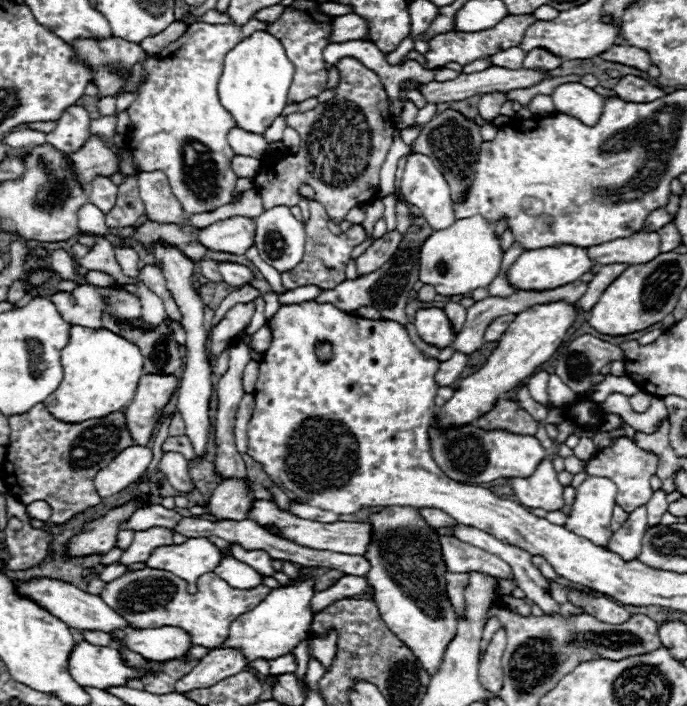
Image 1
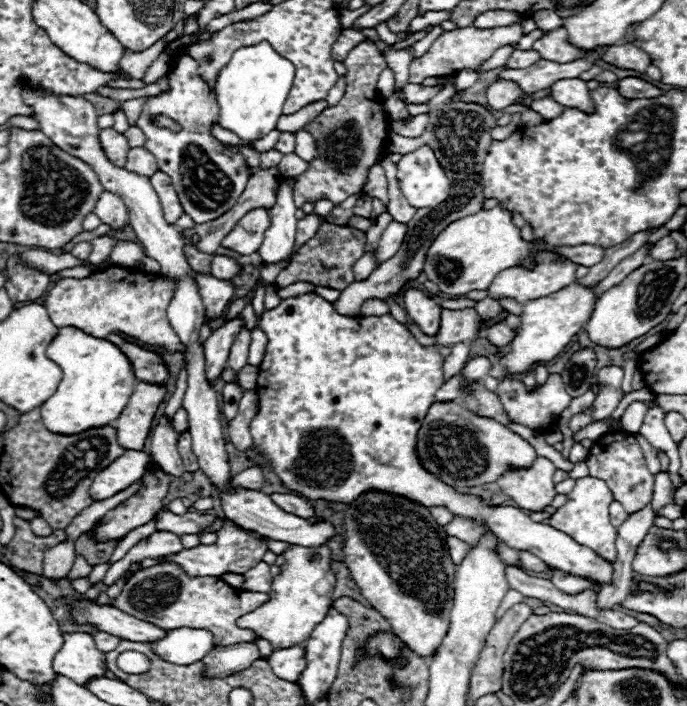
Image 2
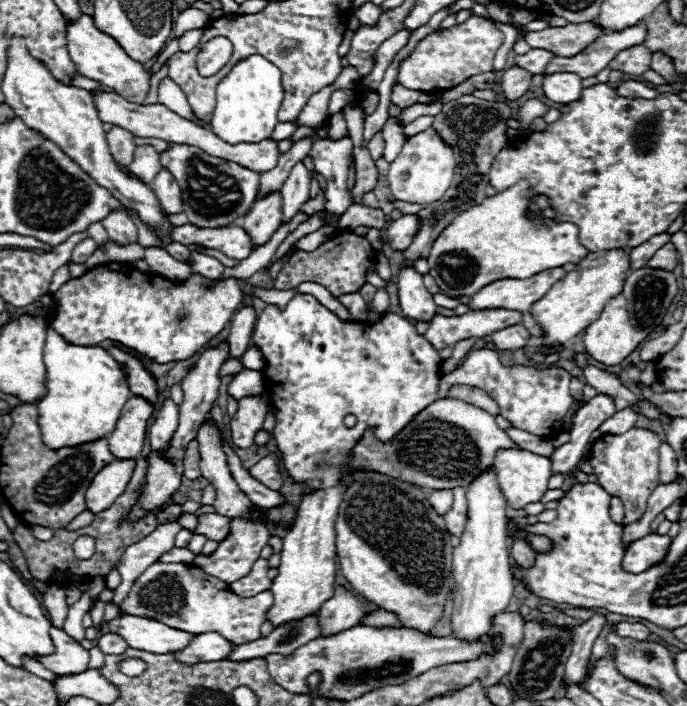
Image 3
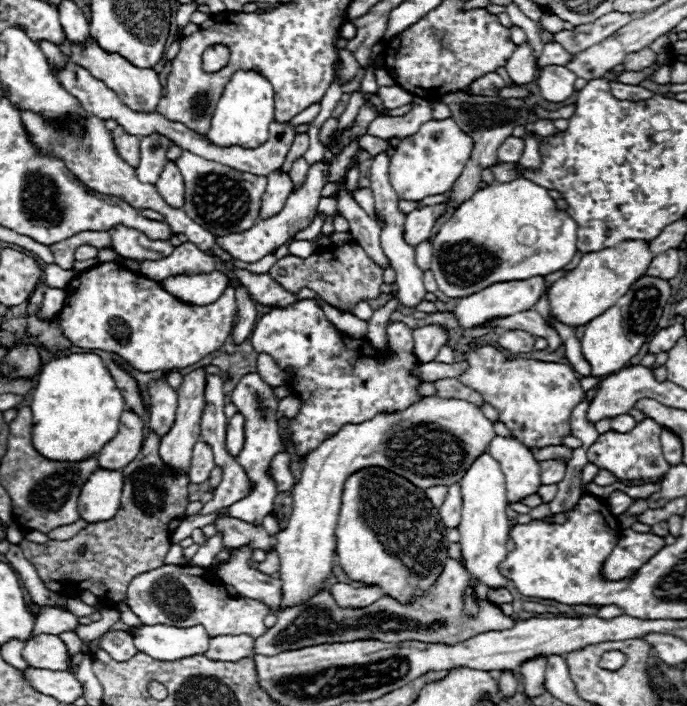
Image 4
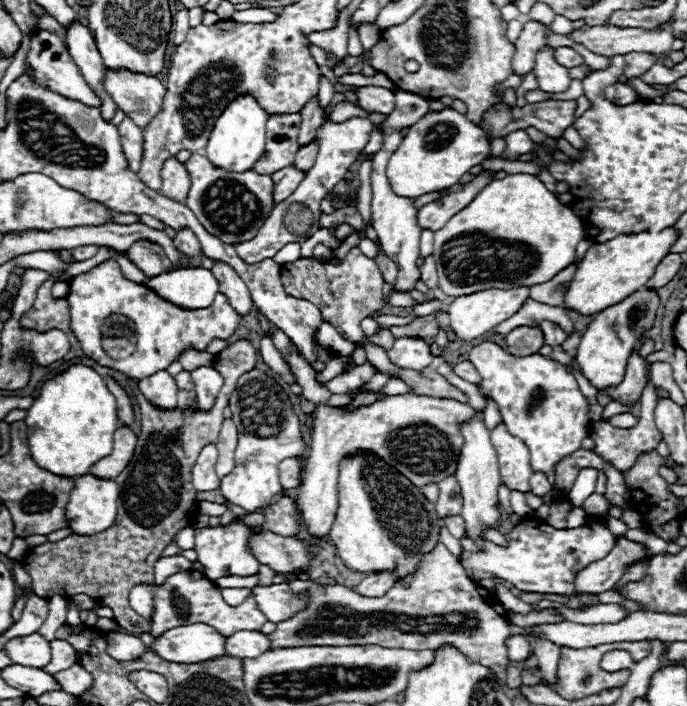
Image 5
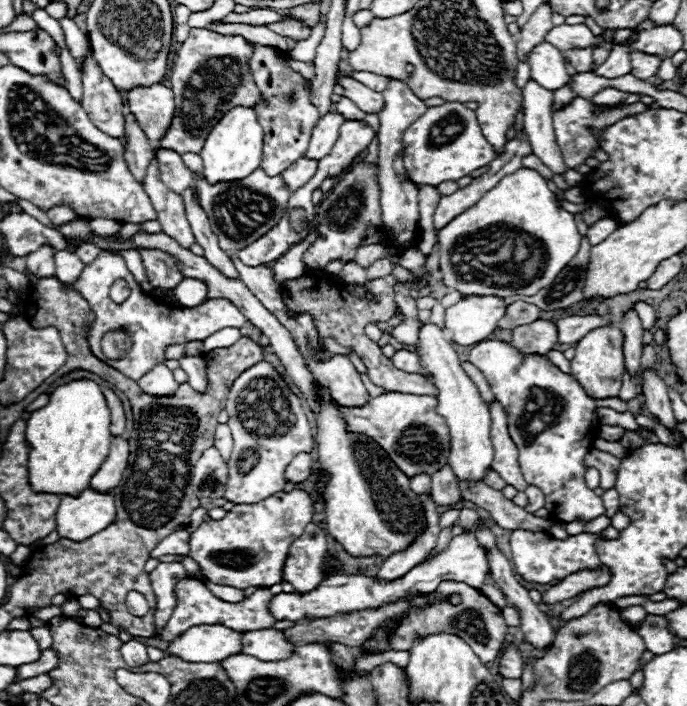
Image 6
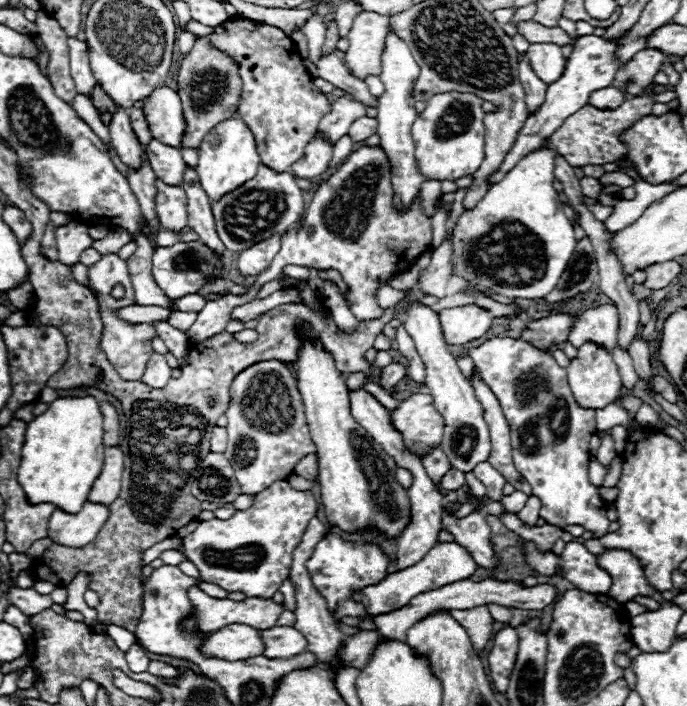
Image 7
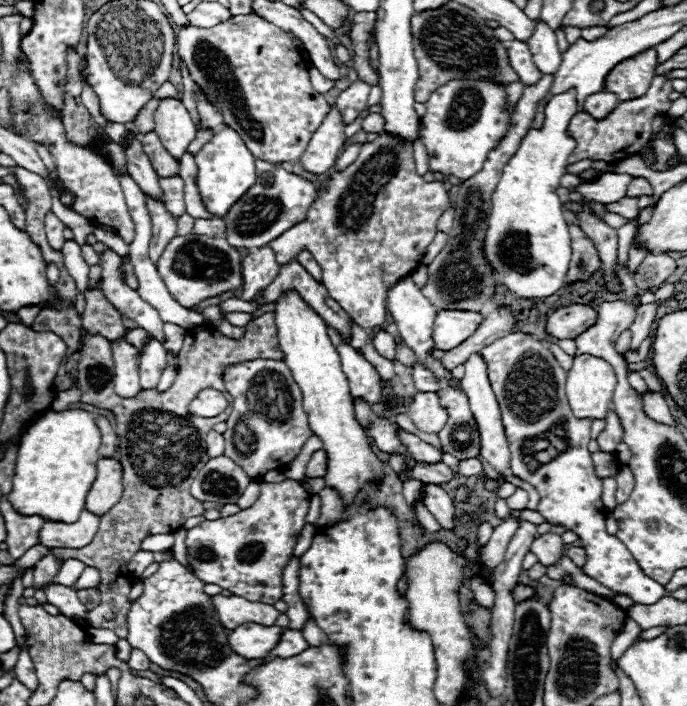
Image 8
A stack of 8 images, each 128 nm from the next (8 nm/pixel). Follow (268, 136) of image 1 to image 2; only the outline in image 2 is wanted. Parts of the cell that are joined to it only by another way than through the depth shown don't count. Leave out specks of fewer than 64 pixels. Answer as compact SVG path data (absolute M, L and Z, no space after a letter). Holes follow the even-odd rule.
M319 100L314 102L314 104L304 106L304 110L298 110L292 116L282 114L280 122L276 124L276 130L280 130L280 132L296 132L296 130L304 128L304 124L310 122L314 116L318 116L326 106L328 106L327 101Z

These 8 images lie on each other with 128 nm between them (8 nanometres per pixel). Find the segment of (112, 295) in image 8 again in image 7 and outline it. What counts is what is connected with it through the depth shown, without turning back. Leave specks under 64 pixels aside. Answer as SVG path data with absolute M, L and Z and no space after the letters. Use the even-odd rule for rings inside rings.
M154 322L156 324L156 330L158 330L158 336L164 340L164 344L168 346L168 350L178 358L178 362L184 366L190 362L188 358L188 346L190 346L190 340L184 332L176 330L174 326L170 326L168 322Z

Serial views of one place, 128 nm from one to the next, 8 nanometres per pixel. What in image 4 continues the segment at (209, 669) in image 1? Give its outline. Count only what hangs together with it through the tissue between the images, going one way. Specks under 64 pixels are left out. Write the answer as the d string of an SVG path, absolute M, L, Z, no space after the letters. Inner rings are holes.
M448 558L442 574L436 584L424 594L412 600L412 604L402 606L394 598L382 596L368 608L338 608L332 600L330 590L320 592L308 602L288 608L278 614L278 622L260 638L256 638L254 654L280 654L284 650L298 650L300 646L314 646L320 642L350 642L358 638L378 638L382 642L402 642L402 640L420 640L420 642L444 642L456 644L468 640L476 634L490 630L512 628L514 622L502 614L500 608L492 606L486 600L480 600L480 612L476 618L468 618L462 610L462 590L468 584L468 574L464 568Z

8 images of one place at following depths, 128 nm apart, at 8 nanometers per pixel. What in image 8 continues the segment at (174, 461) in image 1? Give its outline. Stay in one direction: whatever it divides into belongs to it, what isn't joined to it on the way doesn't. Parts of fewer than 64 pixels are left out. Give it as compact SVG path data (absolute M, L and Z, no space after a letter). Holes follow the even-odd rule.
M152 340L148 346L140 348L140 386L156 388L166 366L166 350L158 340Z

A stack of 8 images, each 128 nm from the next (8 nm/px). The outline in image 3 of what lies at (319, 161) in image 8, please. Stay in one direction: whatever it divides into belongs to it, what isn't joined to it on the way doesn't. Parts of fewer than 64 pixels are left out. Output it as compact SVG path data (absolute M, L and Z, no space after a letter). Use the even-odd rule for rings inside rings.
M280 192L270 194L262 200L258 200L252 210L244 216L242 228L248 230L248 236L252 236L252 248L258 248L266 244L272 234L278 230L282 224L282 202L280 202Z

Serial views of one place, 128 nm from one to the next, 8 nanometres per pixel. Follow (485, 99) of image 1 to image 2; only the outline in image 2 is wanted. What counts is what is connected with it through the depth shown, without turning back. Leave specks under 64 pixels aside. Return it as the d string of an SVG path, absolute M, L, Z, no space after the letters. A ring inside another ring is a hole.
M498 80L494 84L490 84L490 88L486 90L486 100L490 110L504 110L506 106L514 104L524 92L508 80Z

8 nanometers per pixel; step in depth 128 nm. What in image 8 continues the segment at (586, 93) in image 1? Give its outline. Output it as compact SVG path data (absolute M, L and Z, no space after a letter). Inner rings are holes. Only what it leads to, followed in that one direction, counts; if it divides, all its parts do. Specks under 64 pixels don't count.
M538 22L534 36L528 40L528 48L532 52L536 68L542 74L556 74L562 62L562 52L558 50L556 34L552 28L548 28L544 22Z

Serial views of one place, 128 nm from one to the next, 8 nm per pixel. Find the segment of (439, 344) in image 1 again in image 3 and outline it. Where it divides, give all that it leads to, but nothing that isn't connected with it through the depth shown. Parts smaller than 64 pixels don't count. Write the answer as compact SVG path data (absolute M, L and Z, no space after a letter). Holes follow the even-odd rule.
M412 266L402 268L398 280L398 298L402 312L418 322L430 322L436 316L438 306L432 300L432 294L422 284L422 274L418 274Z

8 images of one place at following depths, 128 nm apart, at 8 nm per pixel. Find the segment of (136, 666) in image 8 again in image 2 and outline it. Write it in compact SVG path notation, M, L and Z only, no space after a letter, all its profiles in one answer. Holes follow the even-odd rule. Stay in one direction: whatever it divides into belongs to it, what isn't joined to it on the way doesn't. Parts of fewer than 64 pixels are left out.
M96 632L92 638L94 638L94 644L96 644L96 648L98 648L100 652L110 652L110 650L114 650L114 648L118 646L118 642L120 642L120 638L116 638L116 636L112 636L112 634L106 634L106 632Z

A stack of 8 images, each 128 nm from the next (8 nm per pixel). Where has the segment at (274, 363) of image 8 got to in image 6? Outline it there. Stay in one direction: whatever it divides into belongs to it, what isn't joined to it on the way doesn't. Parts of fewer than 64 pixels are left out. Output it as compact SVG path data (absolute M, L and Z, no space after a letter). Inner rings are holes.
M258 362L248 368L228 392L226 412L234 436L234 450L228 460L226 500L234 504L256 504L276 492L282 492L284 468L300 452L312 452L314 438L300 398L290 392L284 378L268 364Z

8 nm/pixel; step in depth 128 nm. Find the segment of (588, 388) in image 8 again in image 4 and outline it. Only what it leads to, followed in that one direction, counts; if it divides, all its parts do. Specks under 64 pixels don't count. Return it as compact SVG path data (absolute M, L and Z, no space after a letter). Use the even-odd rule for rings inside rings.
M642 276L632 284L632 292L628 292L624 298L620 298L614 306L610 306L604 314L594 318L586 324L584 336L582 336L582 354L592 366L594 376L612 374L626 366L626 362L638 354L640 346L646 342L648 336L652 336L658 328L658 320L662 316L662 310L670 298L670 284L662 278Z

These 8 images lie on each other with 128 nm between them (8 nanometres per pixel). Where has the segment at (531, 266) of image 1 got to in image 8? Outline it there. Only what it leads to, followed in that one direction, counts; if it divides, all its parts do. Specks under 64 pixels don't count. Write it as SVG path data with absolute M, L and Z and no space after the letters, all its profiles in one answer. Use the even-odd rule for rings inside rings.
M438 310L434 324L436 348L444 352L456 348L464 338L470 338L476 332L482 320L482 314L470 310Z

